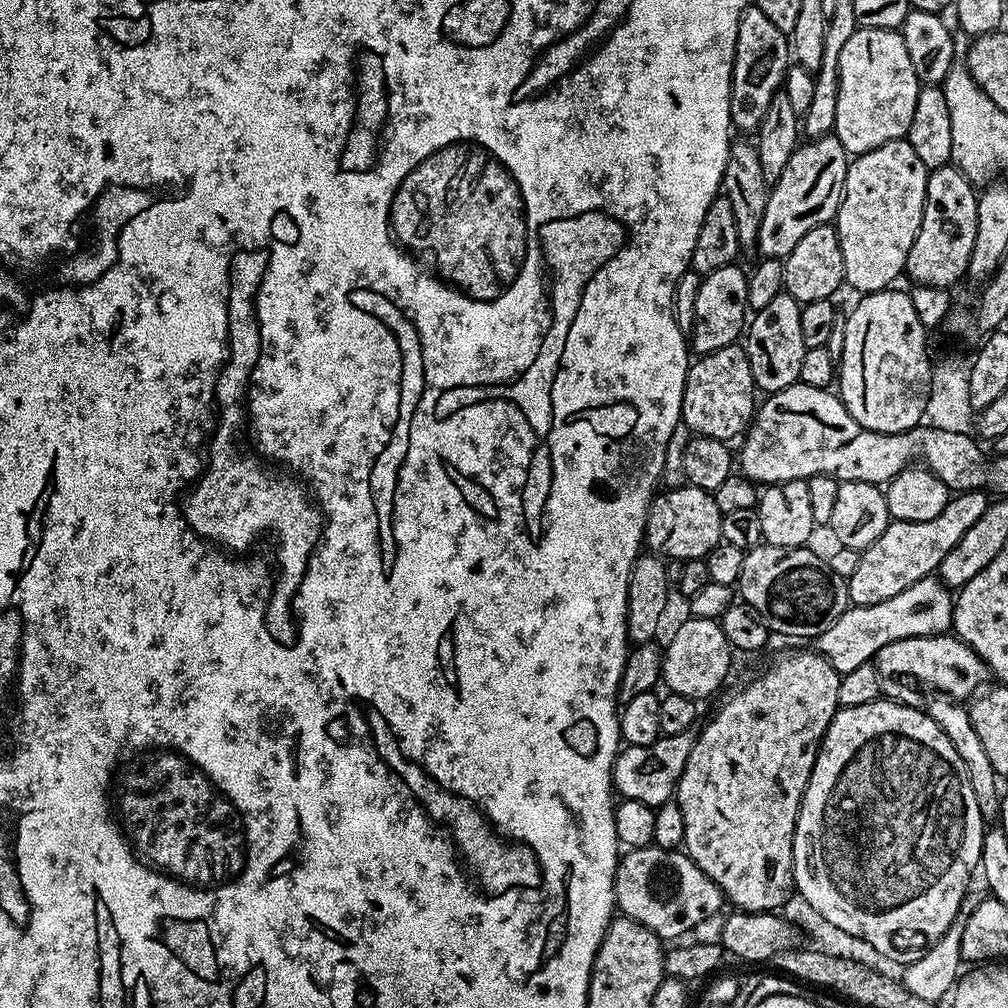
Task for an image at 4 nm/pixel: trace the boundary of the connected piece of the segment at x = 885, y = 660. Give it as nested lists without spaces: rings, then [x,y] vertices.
[[[952,634],[911,636],[898,642],[890,642],[882,646],[882,650],[878,650],[874,663],[878,670],[881,697],[909,706],[917,703],[916,688],[928,688],[931,684],[950,700],[967,701],[973,694],[981,691],[985,683],[983,680],[990,676],[984,659],[969,644],[964,644]]]

